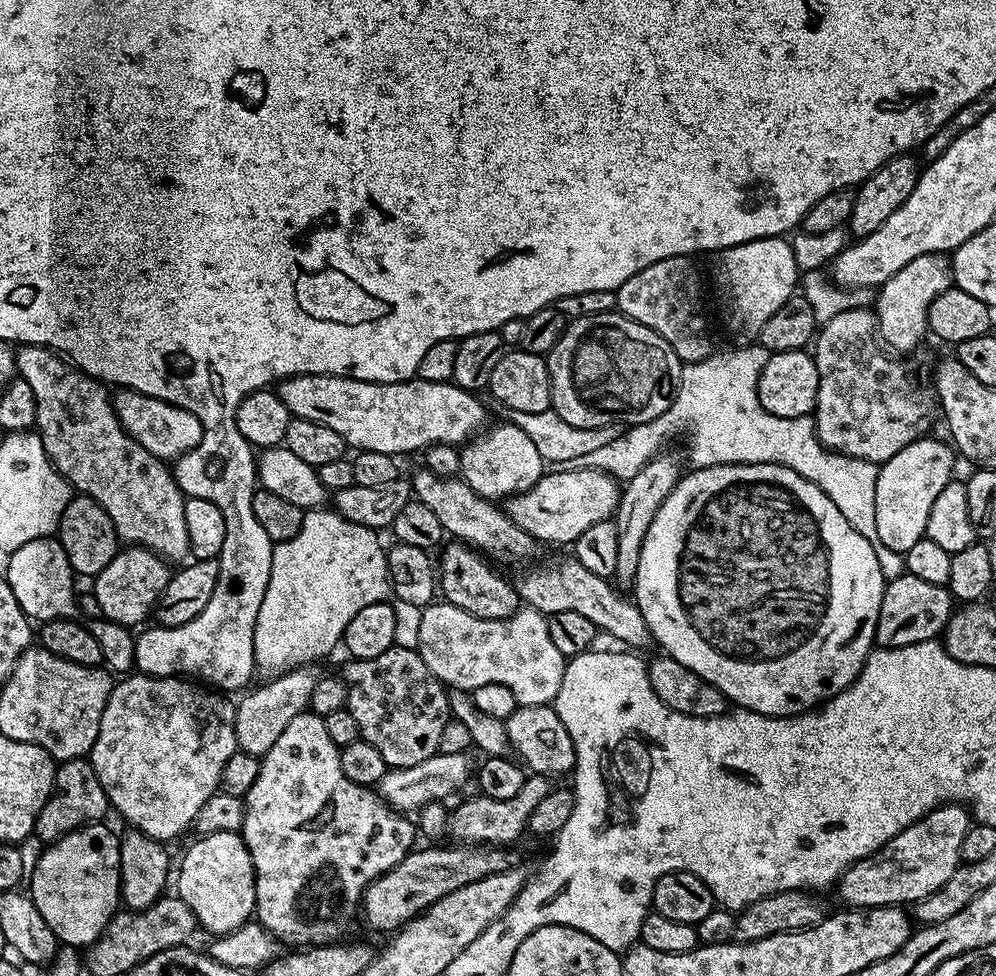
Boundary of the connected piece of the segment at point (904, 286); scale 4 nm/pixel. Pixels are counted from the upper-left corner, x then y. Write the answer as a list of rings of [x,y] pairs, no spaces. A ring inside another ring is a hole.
[[[931,252],[914,258],[914,262],[906,262],[906,266],[902,266],[902,270],[894,274],[894,278],[880,285],[878,295],[874,300],[876,327],[881,341],[893,353],[914,351],[919,346],[920,339],[929,335],[928,307],[930,302],[934,302],[938,294],[942,294],[954,284],[949,268],[950,260],[947,255]]]

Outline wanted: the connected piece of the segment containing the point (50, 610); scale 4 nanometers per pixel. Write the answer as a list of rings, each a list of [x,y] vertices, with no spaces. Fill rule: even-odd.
[[[45,538],[26,542],[26,546],[14,550],[7,560],[8,585],[10,590],[14,590],[14,598],[18,598],[29,620],[33,622],[66,620],[77,611],[78,589],[72,585],[74,573],[59,539]]]

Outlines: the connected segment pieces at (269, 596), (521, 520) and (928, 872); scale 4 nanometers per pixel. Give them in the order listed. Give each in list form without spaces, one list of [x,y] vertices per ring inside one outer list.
[[[325,506],[305,511],[302,518],[302,530],[298,530],[298,534],[294,538],[279,541],[273,547],[272,565],[270,566],[270,586],[266,586],[266,598],[262,598],[262,606],[258,610],[258,622],[254,626],[254,658],[256,659],[257,669],[261,673],[264,671],[265,677],[275,678],[283,673],[291,672],[294,668],[308,666],[316,662],[312,660],[320,660],[323,656],[330,655],[343,641],[346,626],[350,626],[350,618],[354,618],[354,614],[358,614],[358,610],[362,610],[371,604],[385,603],[389,599],[388,553],[385,545],[380,545],[380,540],[376,536],[379,536],[377,529],[367,528],[358,522],[350,522],[346,518],[342,518],[339,512]]]
[[[579,468],[577,472],[545,471],[530,490],[509,496],[506,500],[508,517],[537,542],[575,545],[576,539],[597,522],[615,517],[620,501],[621,485],[610,474],[593,468]]]
[[[944,804],[904,828],[871,856],[854,862],[838,881],[841,905],[849,909],[912,906],[934,894],[961,863],[962,838],[970,826],[970,812],[958,804]]]

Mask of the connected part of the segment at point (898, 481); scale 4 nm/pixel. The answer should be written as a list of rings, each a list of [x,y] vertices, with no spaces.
[[[921,438],[908,444],[894,458],[879,465],[880,473],[874,490],[874,522],[878,525],[878,538],[882,546],[901,554],[910,550],[914,542],[925,539],[926,518],[930,518],[930,506],[934,498],[954,478],[952,467],[958,461],[951,443]]]

